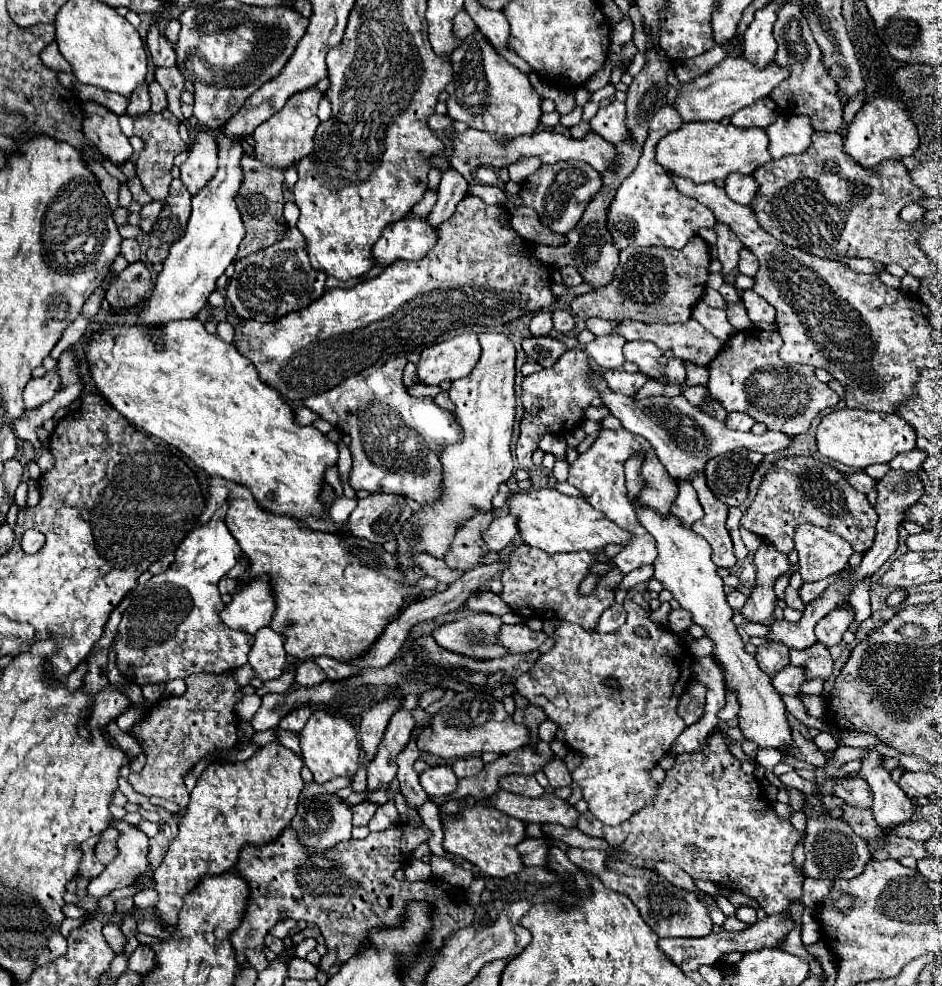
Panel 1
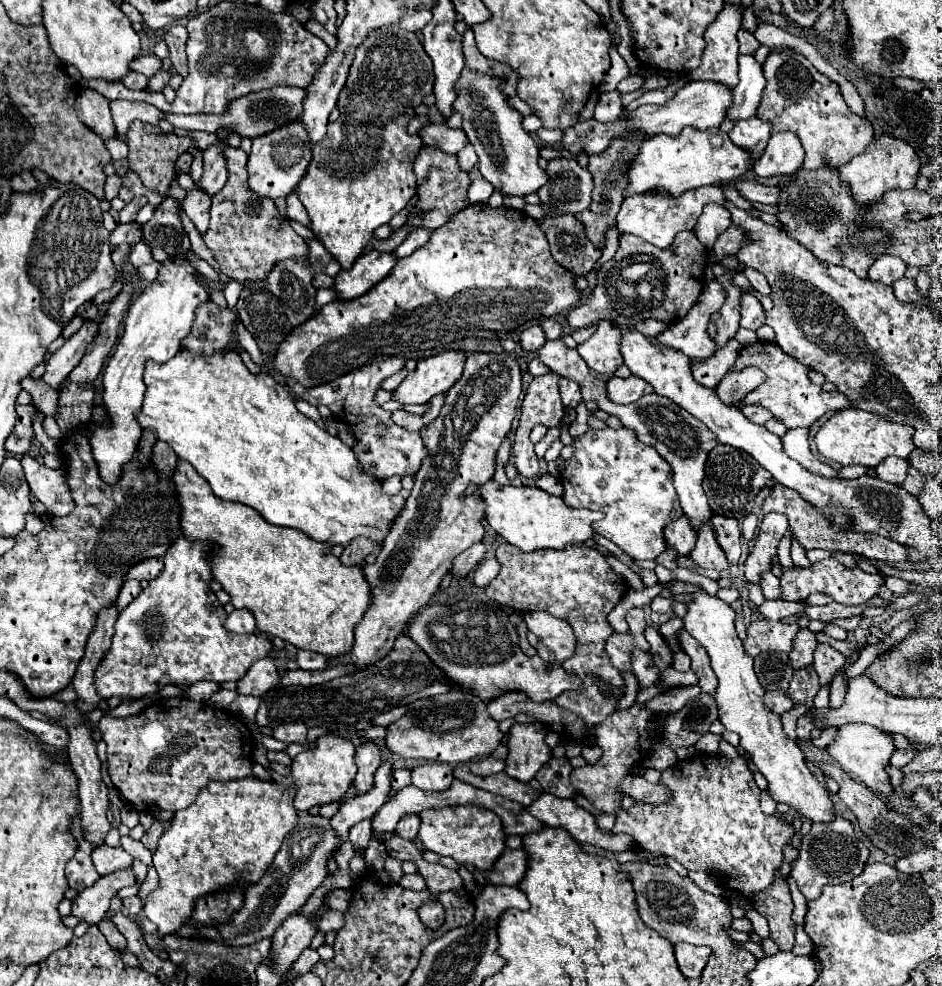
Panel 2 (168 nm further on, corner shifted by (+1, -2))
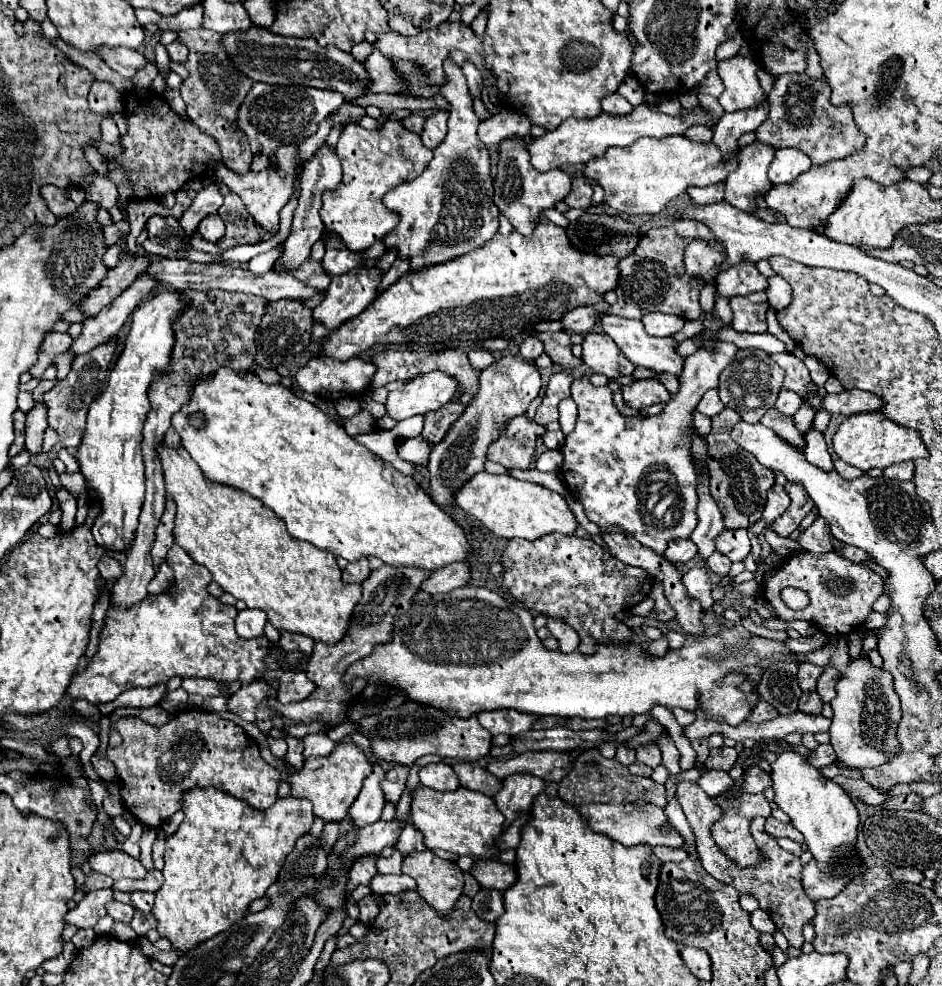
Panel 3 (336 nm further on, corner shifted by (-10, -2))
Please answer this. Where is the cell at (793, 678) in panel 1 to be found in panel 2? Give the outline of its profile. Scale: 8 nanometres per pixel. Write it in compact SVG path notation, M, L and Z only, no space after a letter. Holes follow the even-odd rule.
M766 692L764 704L766 704L772 712L776 712L776 714L784 714L786 710L792 708L790 698L786 696L786 692Z

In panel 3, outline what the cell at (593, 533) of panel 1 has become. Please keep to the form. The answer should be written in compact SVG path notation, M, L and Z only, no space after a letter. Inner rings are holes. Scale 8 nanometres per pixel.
M479 472L471 476L471 480L457 490L455 506L465 510L465 514L473 516L475 520L479 520L495 536L507 540L511 538L537 540L543 534L551 534L551 532L573 534L577 528L577 520L561 494L533 482L515 480L507 474L495 476L495 474Z

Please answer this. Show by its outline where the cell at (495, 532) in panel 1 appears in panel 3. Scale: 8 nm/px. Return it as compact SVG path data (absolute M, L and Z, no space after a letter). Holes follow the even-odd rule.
M449 564L441 570L435 570L429 574L429 578L421 584L421 590L427 594L445 594L451 592L463 584L467 584L467 580L471 578L471 570L469 564Z

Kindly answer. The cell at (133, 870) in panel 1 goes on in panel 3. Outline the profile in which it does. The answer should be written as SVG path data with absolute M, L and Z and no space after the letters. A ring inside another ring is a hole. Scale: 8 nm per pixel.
M95 890L85 894L85 898L77 904L77 908L65 914L65 924L77 928L93 928L99 918L107 914L105 904L113 900L113 890Z

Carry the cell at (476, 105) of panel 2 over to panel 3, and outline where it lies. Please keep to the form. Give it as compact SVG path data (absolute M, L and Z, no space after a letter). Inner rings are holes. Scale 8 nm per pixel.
M507 138L501 142L501 154L497 164L495 176L495 196L493 202L497 204L499 212L511 222L511 226L529 236L537 226L537 220L543 218L543 210L551 210L557 202L563 202L571 190L571 176L567 172L537 172L529 162L529 152L521 138Z

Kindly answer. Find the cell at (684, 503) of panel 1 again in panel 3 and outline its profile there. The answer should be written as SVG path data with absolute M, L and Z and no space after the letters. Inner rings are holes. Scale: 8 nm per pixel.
M675 540L675 542L669 542L669 548L665 550L663 556L673 564L675 562L685 564L691 558L695 558L695 554L697 554L697 546L691 540Z

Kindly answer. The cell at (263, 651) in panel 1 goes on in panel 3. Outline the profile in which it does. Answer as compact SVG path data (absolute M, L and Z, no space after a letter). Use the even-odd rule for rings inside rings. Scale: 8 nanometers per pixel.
M251 682L241 686L235 694L229 696L227 712L239 716L245 722L255 722L255 712L259 704L265 700L267 692L269 692L267 682Z

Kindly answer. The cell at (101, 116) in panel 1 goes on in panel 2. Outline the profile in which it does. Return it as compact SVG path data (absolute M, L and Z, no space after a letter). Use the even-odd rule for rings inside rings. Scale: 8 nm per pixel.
M82 90L78 100L76 100L76 112L78 118L98 136L102 136L104 140L116 138L116 126L114 120L110 116L110 108L108 108L108 100L98 94L96 90Z

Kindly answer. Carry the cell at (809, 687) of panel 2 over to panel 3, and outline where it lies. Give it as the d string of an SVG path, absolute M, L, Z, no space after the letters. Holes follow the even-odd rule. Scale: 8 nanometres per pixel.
M809 692L799 700L799 710L805 714L821 714L821 708L823 708L823 702L817 696L817 692Z

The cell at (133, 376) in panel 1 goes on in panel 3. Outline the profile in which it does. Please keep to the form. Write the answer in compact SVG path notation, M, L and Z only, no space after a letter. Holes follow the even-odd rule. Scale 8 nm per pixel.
M219 368L215 372L213 378L201 380L195 384L193 388L193 398L189 404L181 406L181 410L173 416L173 428L179 432L183 448L191 454L191 458L199 464L199 468L203 470L205 478L209 478L211 482L219 482L219 484L227 484L239 490L249 492L251 496L259 498L265 506L273 508L273 512L287 524L287 530L299 538L305 540L317 548L323 548L335 556L343 556L347 562L357 562L361 556L369 558L369 556L377 556L381 558L385 564L389 566L413 566L413 568L421 568L421 570L439 570L445 568L453 562L469 562L469 556L473 554L473 546L467 540L463 528L447 514L443 512L437 504L433 504L431 496L417 484L417 480L413 476L405 476L399 470L395 470L389 462L385 462L383 458L379 458L377 454L373 454L369 448L365 448L363 444L355 442L339 422L331 420L325 412L321 412L317 406L313 406L307 400L297 398L289 388L283 388L281 384L269 386L265 382L261 382L253 372L245 370L245 372L237 372L231 368Z

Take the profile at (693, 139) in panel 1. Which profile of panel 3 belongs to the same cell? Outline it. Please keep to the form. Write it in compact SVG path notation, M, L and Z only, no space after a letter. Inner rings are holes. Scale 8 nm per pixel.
M667 136L665 140L641 138L627 148L607 148L603 156L589 160L583 176L589 184L599 184L605 192L605 204L623 214L659 214L663 206L685 194L689 186L711 186L723 182L737 168L737 160L723 162L713 142L699 144L685 136Z

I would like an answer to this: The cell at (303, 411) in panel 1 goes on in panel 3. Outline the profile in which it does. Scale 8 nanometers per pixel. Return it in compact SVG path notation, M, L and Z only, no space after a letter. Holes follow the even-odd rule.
M343 398L335 402L335 409L342 418L351 418L361 410L356 399Z

